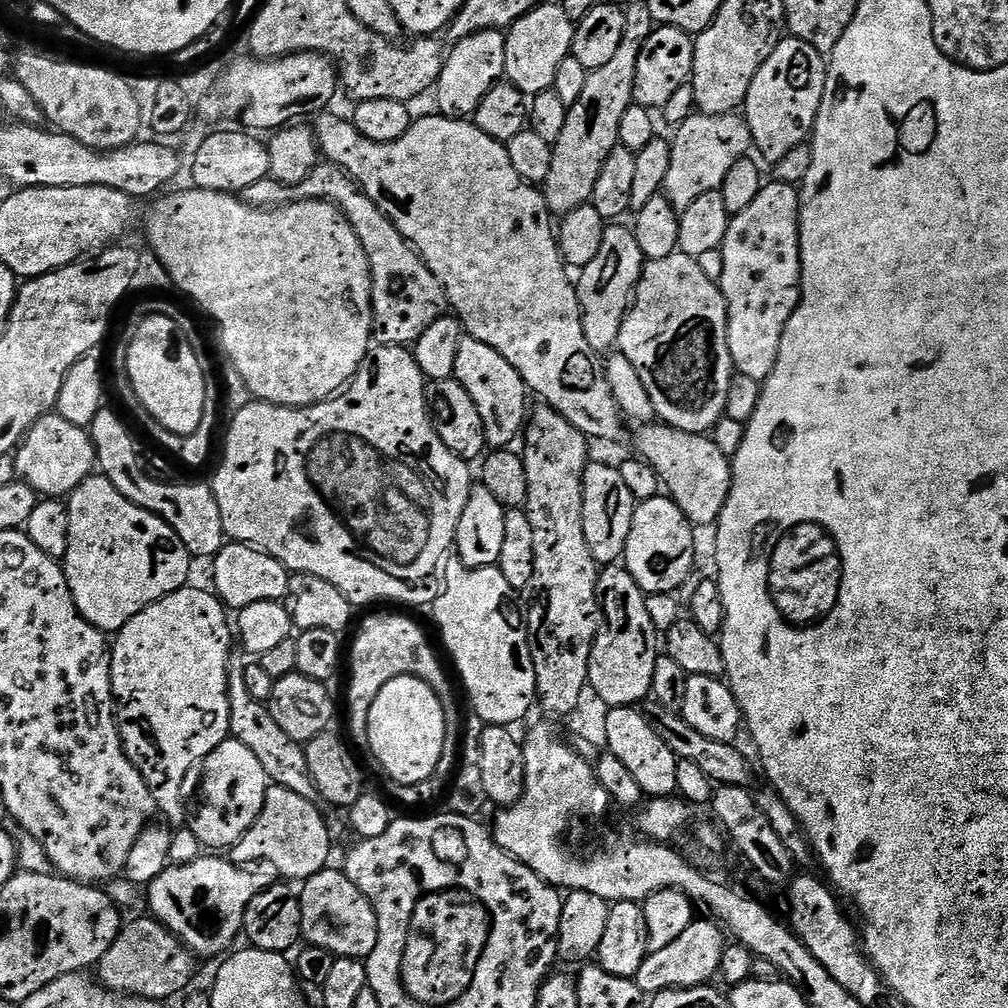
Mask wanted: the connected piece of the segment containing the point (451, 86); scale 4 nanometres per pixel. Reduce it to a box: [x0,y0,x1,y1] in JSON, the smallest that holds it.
[434,28,506,118]

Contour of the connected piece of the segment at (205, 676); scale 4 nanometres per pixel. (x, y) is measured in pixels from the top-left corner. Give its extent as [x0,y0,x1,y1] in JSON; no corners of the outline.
[110,586,234,825]

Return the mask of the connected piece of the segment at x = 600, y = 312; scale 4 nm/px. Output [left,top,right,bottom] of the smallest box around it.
[575,222,646,354]

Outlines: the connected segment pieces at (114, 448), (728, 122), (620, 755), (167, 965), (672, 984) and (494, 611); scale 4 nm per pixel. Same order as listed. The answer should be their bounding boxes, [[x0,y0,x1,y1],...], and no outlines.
[[90,406,226,558],[662,111,753,213],[605,706,678,797],[98,918,197,1002],[634,919,722,994],[430,558,537,726]]

